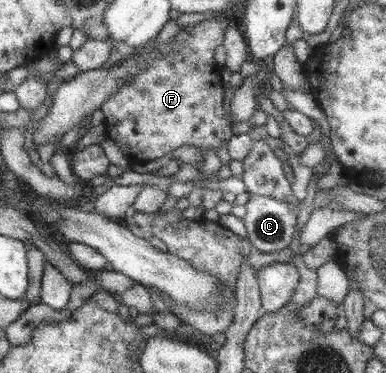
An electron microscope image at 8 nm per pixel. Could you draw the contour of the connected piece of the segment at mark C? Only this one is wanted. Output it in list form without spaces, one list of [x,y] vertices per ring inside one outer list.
[[[249,194],[244,208],[242,221],[247,228],[246,238],[256,250],[275,252],[287,248],[295,234],[297,208],[286,200],[256,194]]]

